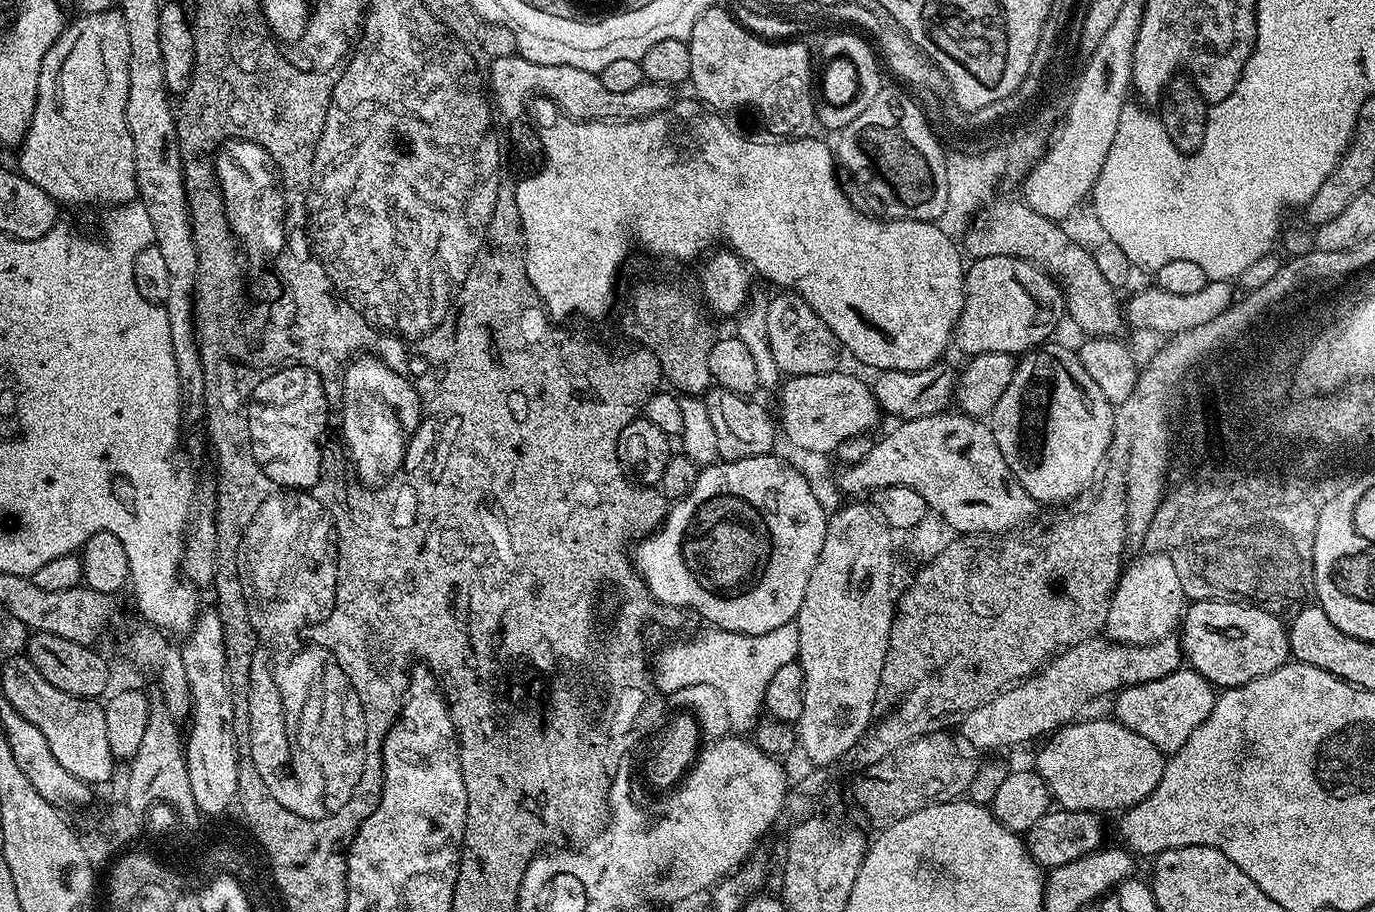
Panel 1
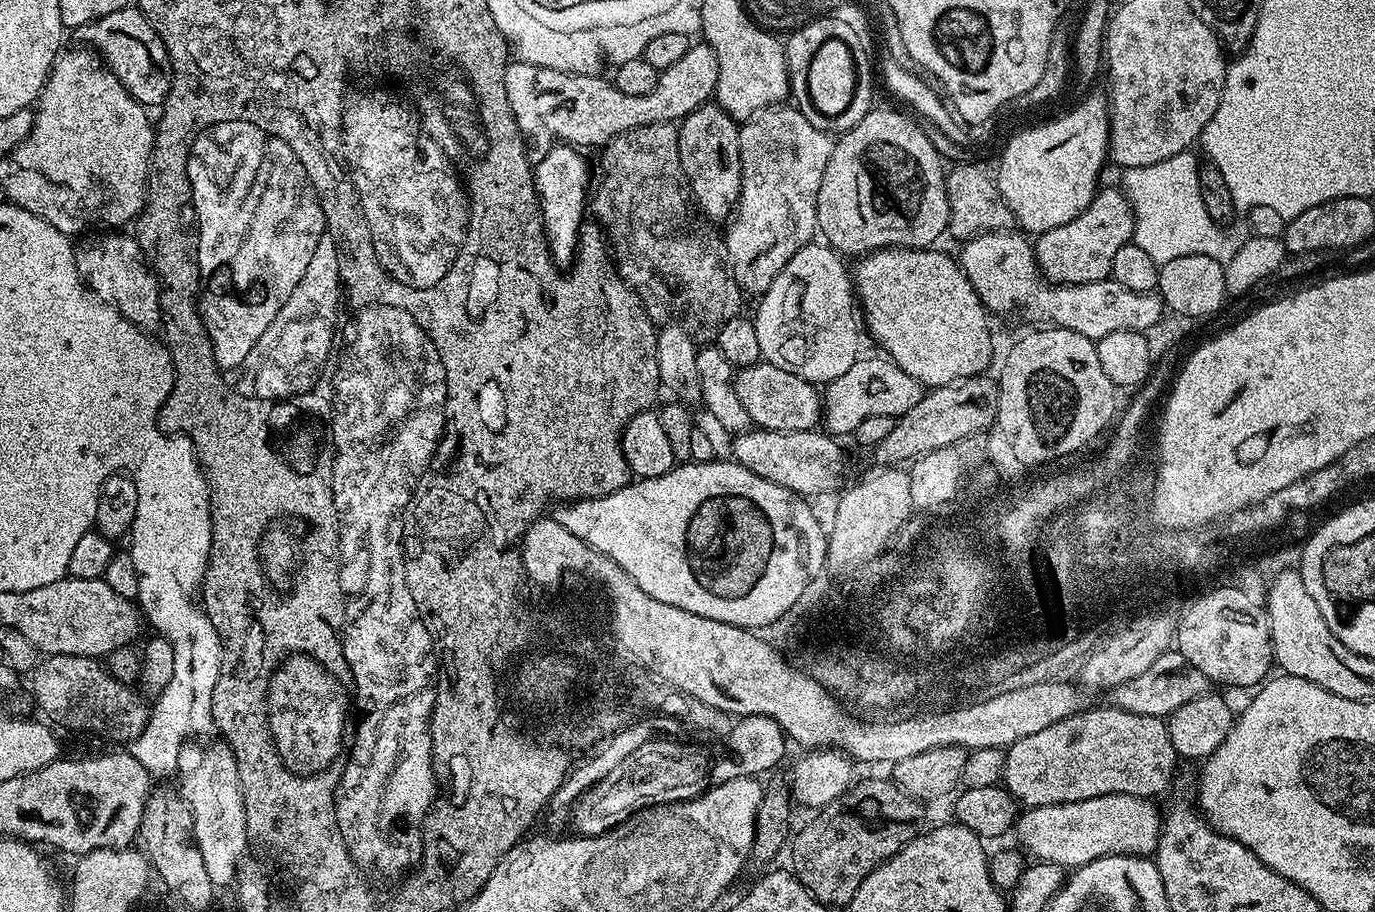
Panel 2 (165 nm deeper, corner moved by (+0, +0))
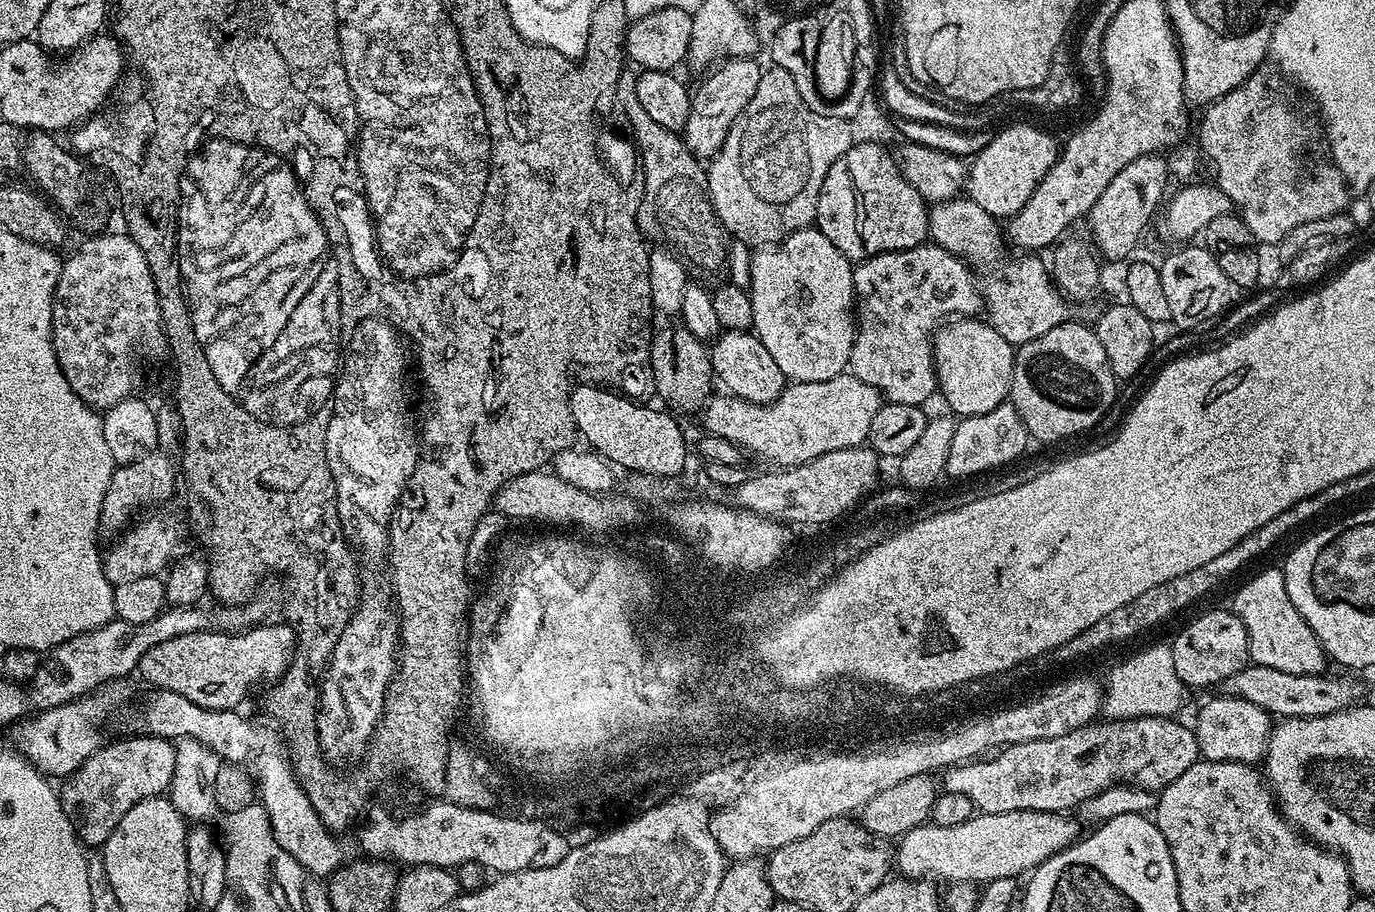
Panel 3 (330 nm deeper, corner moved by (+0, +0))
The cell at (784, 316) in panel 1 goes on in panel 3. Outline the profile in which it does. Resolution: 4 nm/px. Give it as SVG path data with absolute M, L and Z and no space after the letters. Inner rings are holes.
M809 226L790 234L779 244L757 247L753 252L756 253L752 256L752 269L748 272L749 278L752 279L750 295L754 306L752 328L757 338L762 342L762 346L766 346L766 350L770 350L774 362L778 362L778 370L782 370L784 377L792 382L822 382L841 375L847 369L850 350L854 346L854 338L856 337L857 317L854 315L854 293L852 290L853 261L841 254L838 246L834 246L834 242L830 242L830 238L826 238L826 234L822 234L820 229L815 226Z

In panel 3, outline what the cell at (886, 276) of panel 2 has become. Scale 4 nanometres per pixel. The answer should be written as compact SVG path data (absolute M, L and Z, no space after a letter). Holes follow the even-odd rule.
M964 318L959 322L945 323L935 333L932 359L939 395L944 395L945 402L957 417L986 414L1009 399L1016 361L1014 348L983 319Z

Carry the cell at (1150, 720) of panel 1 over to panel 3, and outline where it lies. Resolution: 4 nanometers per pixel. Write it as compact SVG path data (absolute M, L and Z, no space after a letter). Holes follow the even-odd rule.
M1217 694L1213 700L1206 701L1196 716L1196 724L1194 723L1194 731L1203 759L1242 762L1253 766L1263 761L1273 727L1273 717L1269 716L1266 710L1254 706L1254 702L1246 702L1237 696L1223 694Z

